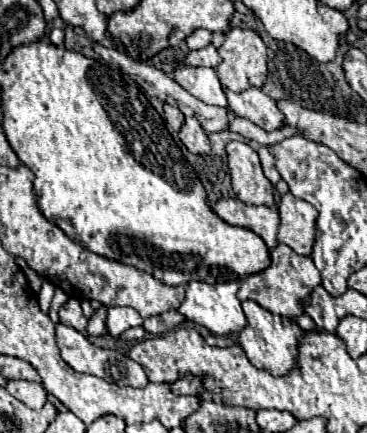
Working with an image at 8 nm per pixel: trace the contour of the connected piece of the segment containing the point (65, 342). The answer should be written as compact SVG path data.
M56 323L54 325L56 329L56 345L60 349L60 355L62 359L74 369L74 371L80 371L80 373L88 373L88 375L96 375L96 377L102 377L104 381L112 381L116 385L130 385L130 387L144 387L148 383L148 377L144 373L144 369L132 361L130 357L126 355L118 355L116 351L110 351L110 349L100 349L96 345L92 345L80 331L64 325L64 323Z

